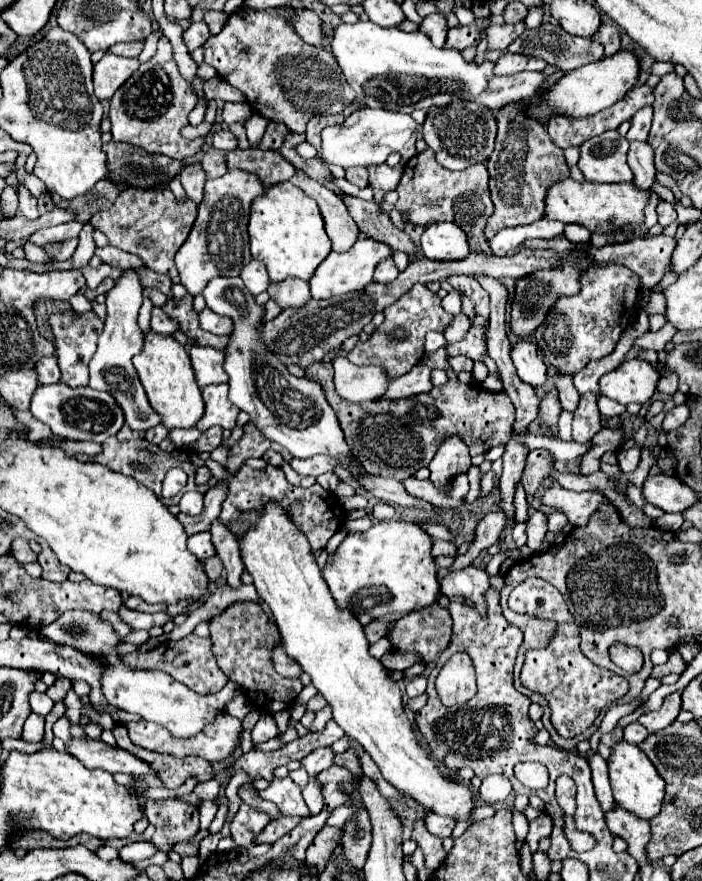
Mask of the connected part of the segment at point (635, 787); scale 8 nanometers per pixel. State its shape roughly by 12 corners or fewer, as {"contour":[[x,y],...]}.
{"contour":[[615,742],[607,764],[615,802],[659,814],[663,778],[639,746]]}

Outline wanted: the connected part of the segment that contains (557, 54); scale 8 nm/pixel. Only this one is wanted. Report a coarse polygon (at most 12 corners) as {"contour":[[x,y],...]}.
{"contour":[[555,24],[529,28],[509,52],[571,72],[603,58],[603,46]]}

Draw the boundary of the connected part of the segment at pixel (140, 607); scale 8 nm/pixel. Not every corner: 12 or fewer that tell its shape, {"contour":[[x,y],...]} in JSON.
{"contour":[[137,596],[127,598],[125,606],[137,612],[159,612],[165,608],[157,606],[143,604]]}

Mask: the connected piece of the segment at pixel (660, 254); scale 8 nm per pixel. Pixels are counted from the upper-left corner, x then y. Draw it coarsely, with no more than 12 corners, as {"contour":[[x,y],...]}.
{"contour":[[647,236],[591,248],[595,264],[617,262],[639,276],[639,304],[665,276],[677,240]]}

